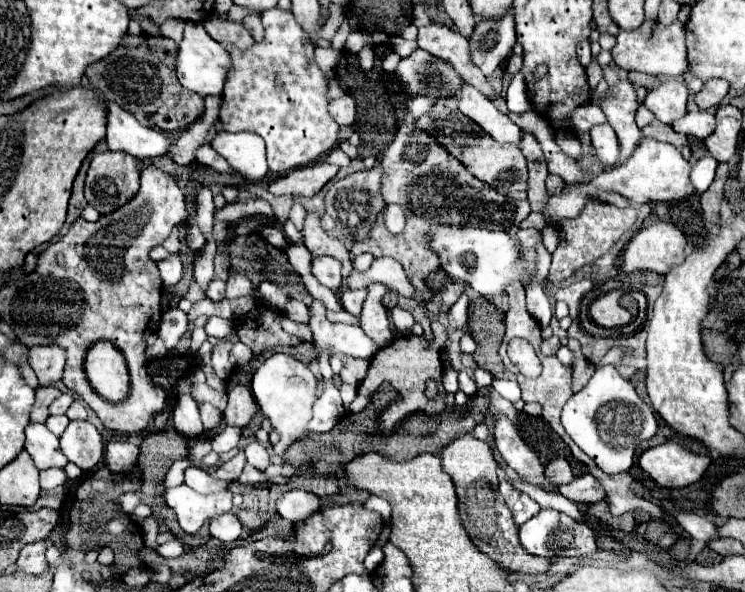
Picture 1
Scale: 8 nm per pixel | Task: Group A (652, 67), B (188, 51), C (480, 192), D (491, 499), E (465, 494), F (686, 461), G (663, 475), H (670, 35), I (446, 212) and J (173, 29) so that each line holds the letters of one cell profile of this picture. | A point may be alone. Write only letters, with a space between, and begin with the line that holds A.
A H
B
C I
D E
F G
J

